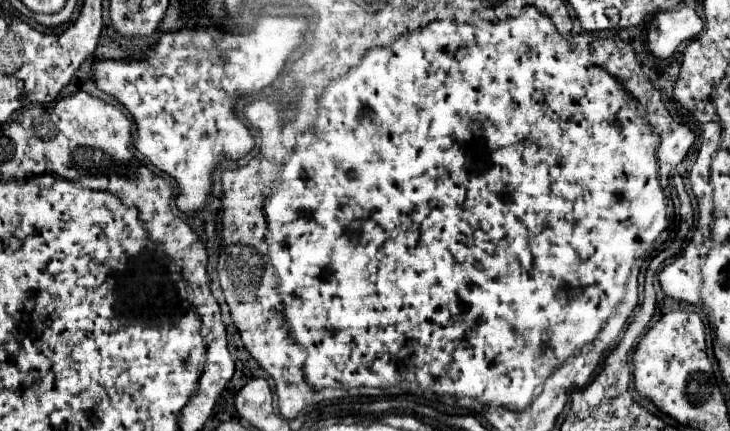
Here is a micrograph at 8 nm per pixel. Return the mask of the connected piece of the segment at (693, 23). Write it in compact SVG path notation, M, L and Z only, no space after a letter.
M693 8L659 12L649 28L649 50L655 58L665 60L675 54L677 46L685 40L693 40L703 28L701 18Z

